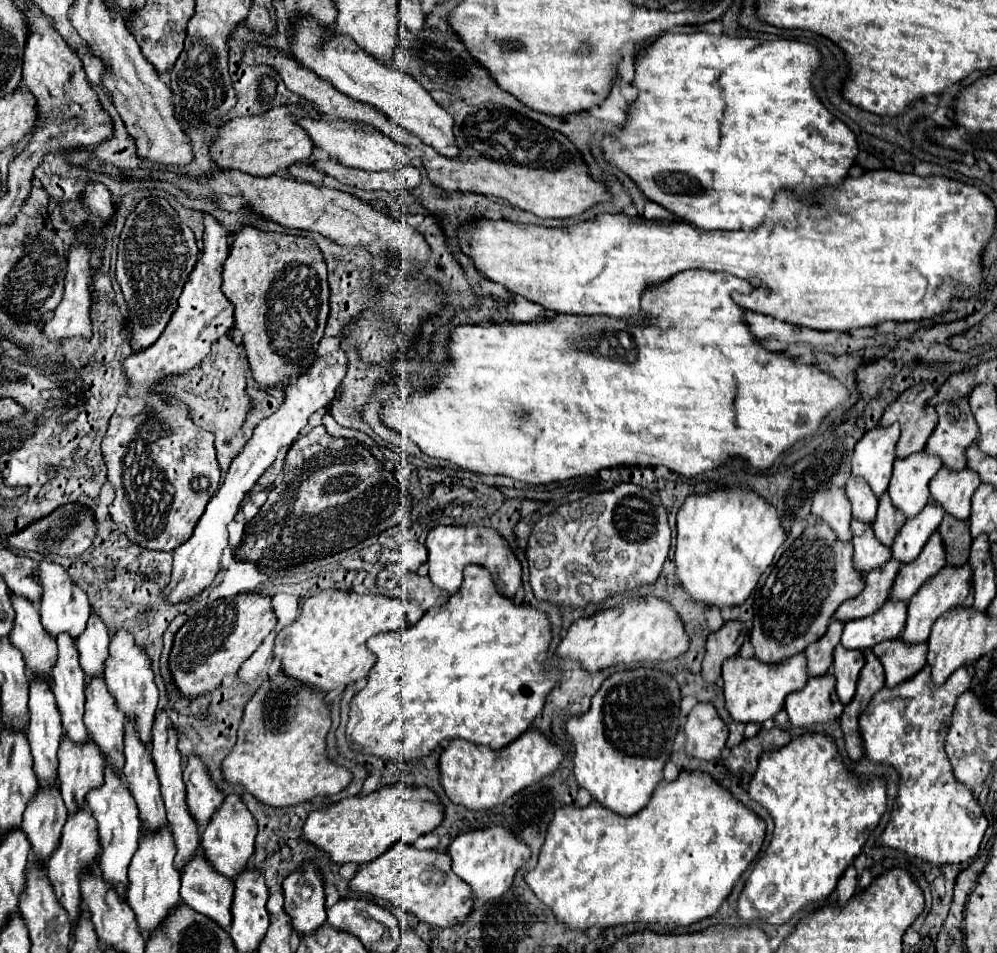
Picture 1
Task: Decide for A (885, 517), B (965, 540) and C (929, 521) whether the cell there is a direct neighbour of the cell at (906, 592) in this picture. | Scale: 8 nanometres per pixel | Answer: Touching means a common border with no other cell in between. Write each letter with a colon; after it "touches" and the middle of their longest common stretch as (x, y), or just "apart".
A: apart
B: touches (943, 546)
C: touches (921, 551)

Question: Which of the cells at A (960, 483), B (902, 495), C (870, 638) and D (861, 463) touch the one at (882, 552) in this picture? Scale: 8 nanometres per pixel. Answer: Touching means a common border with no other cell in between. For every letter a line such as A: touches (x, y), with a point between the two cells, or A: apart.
A: apart
B: apart
C: apart
D: apart

